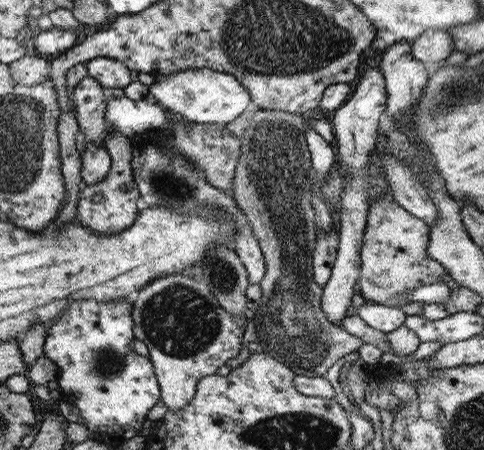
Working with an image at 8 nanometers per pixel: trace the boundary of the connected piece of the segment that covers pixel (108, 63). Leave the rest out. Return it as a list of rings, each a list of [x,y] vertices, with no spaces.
[[[102,56],[86,62],[86,67],[88,74],[109,92],[114,88],[124,88],[133,81],[129,67],[122,61]]]

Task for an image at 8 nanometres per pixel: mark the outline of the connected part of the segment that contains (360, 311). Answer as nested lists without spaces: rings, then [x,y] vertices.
[[[366,301],[356,307],[356,315],[376,330],[389,333],[405,324],[407,315],[398,307],[388,307]]]

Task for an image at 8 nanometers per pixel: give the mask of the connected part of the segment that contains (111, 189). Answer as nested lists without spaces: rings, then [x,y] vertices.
[[[107,133],[104,136],[104,144],[112,158],[112,171],[102,183],[82,188],[77,203],[76,222],[90,228],[92,232],[112,236],[122,230],[126,231],[126,228],[132,227],[138,220],[140,215],[138,199],[141,194],[133,179],[133,169],[131,168],[132,142],[122,134]]]

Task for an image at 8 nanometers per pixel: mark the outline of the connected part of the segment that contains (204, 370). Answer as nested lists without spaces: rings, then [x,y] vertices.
[[[190,272],[158,276],[135,297],[132,316],[136,339],[148,347],[161,384],[162,402],[168,411],[178,411],[192,401],[197,384],[205,376],[217,373],[230,358],[238,356],[247,318],[228,312],[208,286],[199,285]]]

